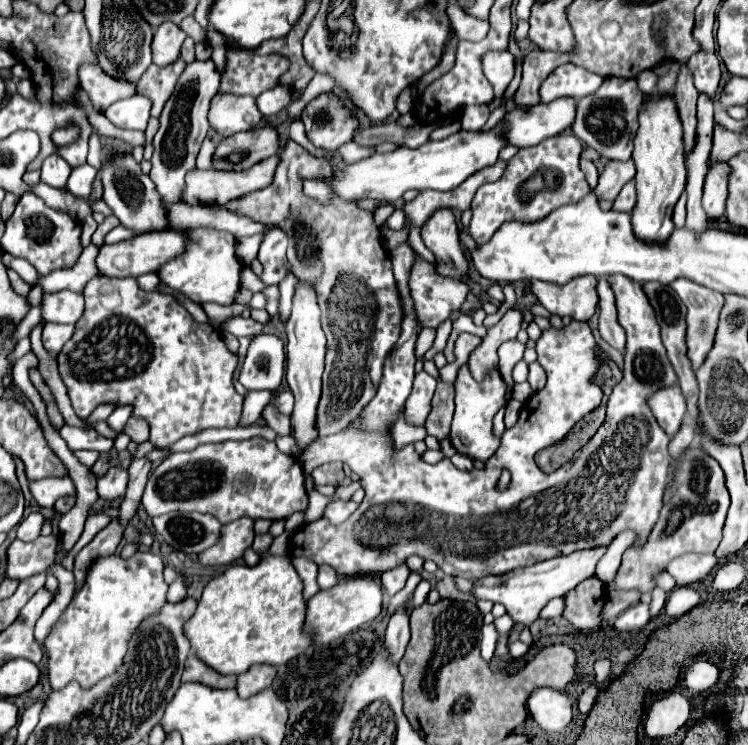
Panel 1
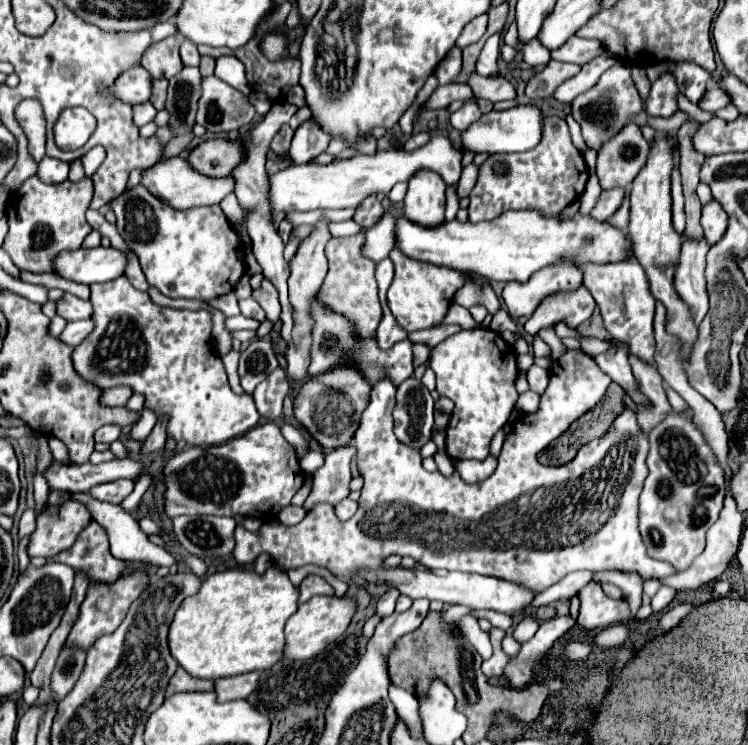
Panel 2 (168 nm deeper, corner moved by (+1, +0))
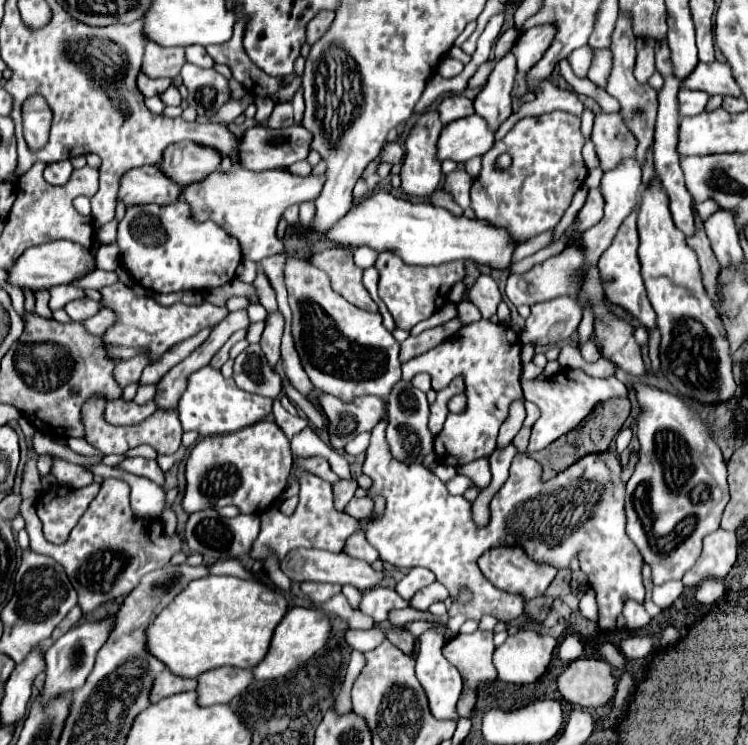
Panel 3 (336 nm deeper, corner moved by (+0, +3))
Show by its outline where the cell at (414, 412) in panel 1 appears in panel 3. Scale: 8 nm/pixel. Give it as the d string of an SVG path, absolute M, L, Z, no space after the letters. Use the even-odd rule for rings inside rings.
M399 381L391 395L387 405L387 445L393 457L401 463L415 463L421 465L423 459L433 451L433 435L427 429L427 417L429 417L429 403L423 391L413 387L409 381Z

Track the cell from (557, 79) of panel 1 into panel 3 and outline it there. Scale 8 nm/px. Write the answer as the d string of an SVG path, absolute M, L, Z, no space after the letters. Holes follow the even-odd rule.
M585 45L581 49L573 49L573 53L569 53L567 61L569 61L569 65L571 65L575 75L587 77L587 71L589 71L589 65L591 65L591 57L593 57L591 55L591 47Z

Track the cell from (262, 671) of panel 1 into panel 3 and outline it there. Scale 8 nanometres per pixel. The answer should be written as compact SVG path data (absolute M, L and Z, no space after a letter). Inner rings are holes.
M217 667L211 671L205 671L197 677L197 703L201 707L217 705L217 703L229 703L233 697L241 695L245 687L251 683L251 671L249 669L237 669L237 667Z

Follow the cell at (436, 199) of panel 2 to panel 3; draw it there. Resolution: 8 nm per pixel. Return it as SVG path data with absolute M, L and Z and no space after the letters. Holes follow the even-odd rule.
M429 109L415 119L415 123L405 139L405 157L403 157L403 165L401 165L401 173L399 173L401 187L405 193L425 197L425 195L431 195L439 187L441 163L437 161L435 153L437 153L437 139L439 139L441 129L443 129L443 123L439 121L439 113L435 109Z

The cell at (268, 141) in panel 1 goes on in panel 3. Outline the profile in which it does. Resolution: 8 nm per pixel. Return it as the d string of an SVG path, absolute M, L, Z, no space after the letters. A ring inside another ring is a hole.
M181 141L165 149L159 169L169 175L171 181L179 185L189 185L193 181L203 181L221 163L221 155L193 141Z

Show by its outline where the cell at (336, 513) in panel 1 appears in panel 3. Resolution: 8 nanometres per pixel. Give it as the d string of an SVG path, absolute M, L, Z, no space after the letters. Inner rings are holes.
M353 497L351 503L347 505L347 513L355 519L369 519L371 513L373 513L373 501L369 497Z

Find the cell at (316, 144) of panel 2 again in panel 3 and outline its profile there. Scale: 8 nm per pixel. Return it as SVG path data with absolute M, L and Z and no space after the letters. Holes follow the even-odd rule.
M255 125L243 133L239 139L239 165L249 171L267 171L267 169L283 169L295 161L303 161L309 155L311 133L301 125L291 125L287 129L271 129L267 125Z

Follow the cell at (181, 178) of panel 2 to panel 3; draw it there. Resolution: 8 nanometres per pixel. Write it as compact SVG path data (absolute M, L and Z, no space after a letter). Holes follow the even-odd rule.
M145 165L131 169L125 177L121 177L117 199L121 199L125 207L147 203L169 205L179 199L181 189L183 187L165 177L157 165Z

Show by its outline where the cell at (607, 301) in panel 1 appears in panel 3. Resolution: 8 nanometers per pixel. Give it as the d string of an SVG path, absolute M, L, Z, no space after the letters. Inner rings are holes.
M635 385L637 401L641 403L639 417L639 463L635 473L625 483L625 531L635 543L643 561L649 563L653 585L663 585L673 579L683 579L683 575L695 565L701 555L701 541L707 533L719 527L721 513L729 501L727 467L717 443L711 439L703 421L675 395L659 389L649 389L647 385Z

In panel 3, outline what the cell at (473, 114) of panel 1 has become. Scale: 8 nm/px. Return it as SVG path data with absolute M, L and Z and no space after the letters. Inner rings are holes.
M447 95L441 105L439 105L439 115L441 115L441 123L451 123L455 119L473 115L473 101L463 97L463 95Z

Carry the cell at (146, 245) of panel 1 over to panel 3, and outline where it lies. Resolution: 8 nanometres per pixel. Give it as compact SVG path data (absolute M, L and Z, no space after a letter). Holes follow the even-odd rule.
M51 241L45 245L25 249L25 253L21 253L21 257L13 263L13 269L7 269L7 283L19 289L29 289L31 293L37 293L37 291L73 281L77 275L93 269L93 263L95 261L89 249L83 249L81 245L71 241Z

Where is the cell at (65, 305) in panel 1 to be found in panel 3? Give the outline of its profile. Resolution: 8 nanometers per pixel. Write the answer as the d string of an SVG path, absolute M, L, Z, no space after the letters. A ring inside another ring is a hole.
M83 297L83 299L77 299L77 301L71 301L69 305L65 305L65 311L67 315L73 319L73 321L85 321L93 315L97 315L101 309L101 305L89 297Z

